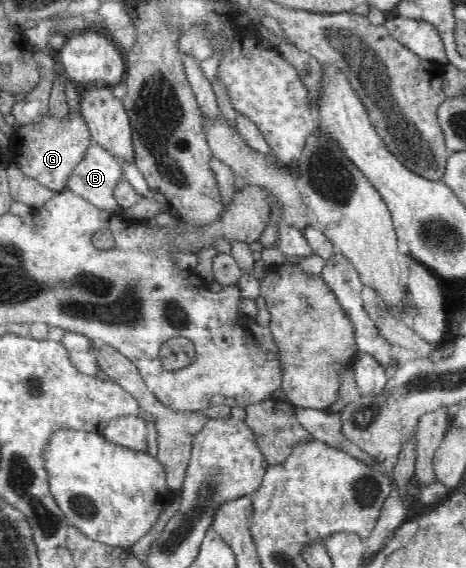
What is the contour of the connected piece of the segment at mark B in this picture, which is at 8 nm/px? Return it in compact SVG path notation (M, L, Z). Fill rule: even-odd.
M92 142L91 147L87 149L87 153L83 157L83 161L72 172L66 189L75 193L75 195L85 198L85 200L95 205L98 209L103 209L108 213L120 211L121 206L114 196L119 181L123 181L124 178L120 163L121 161L111 156L111 153Z

